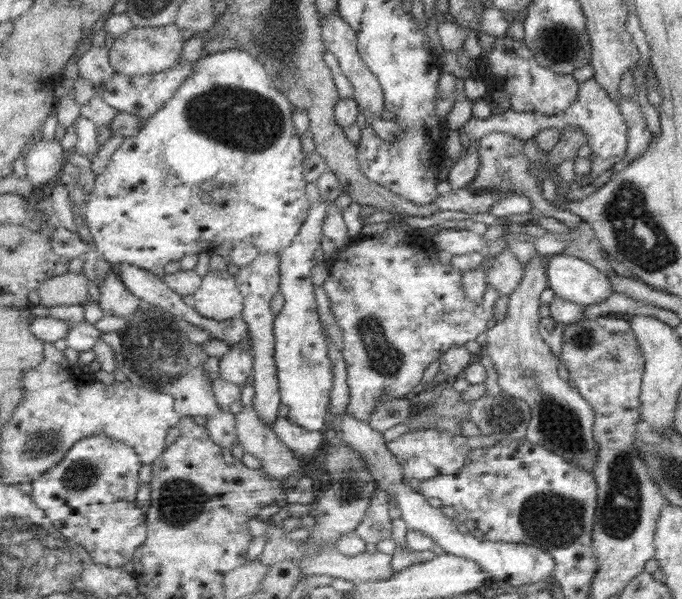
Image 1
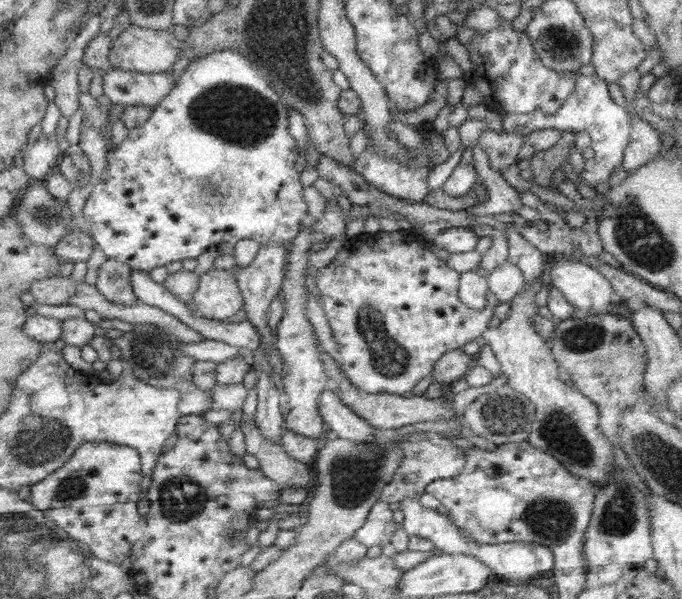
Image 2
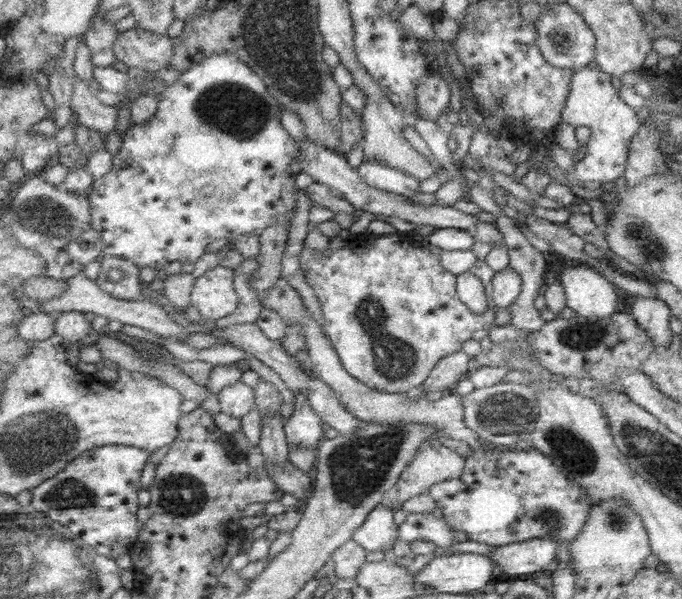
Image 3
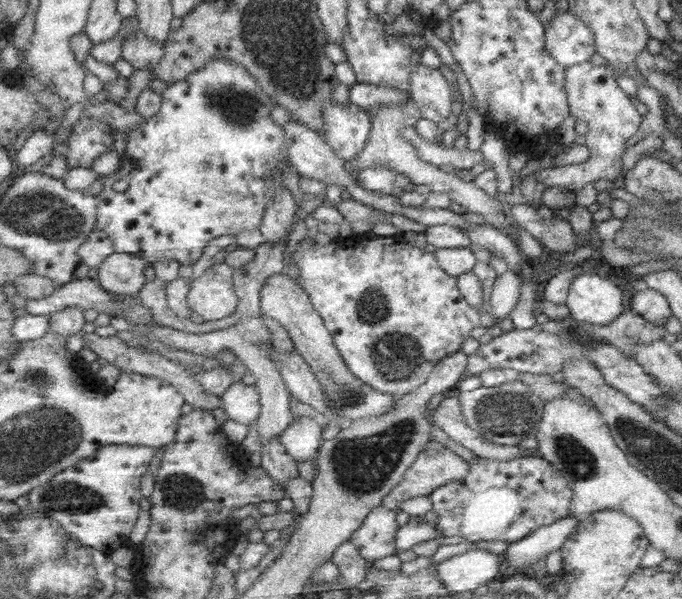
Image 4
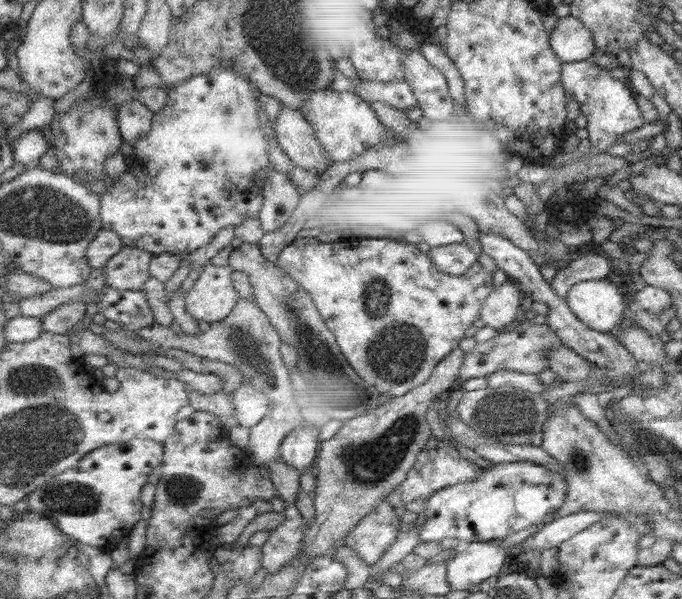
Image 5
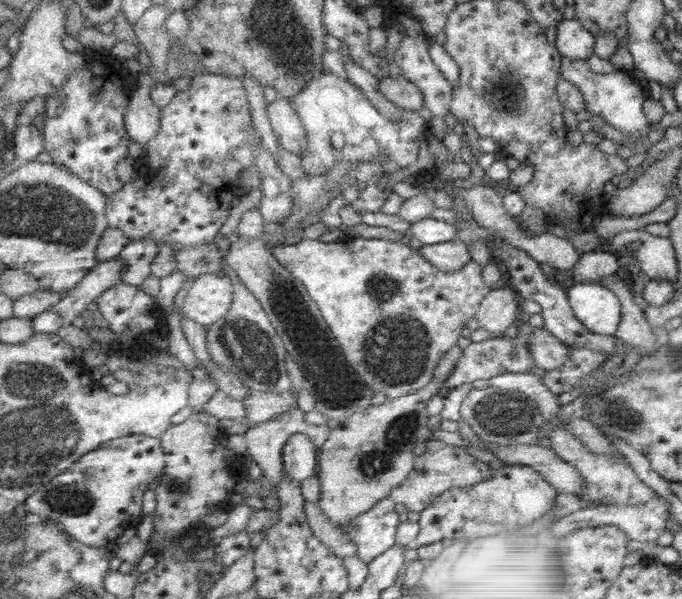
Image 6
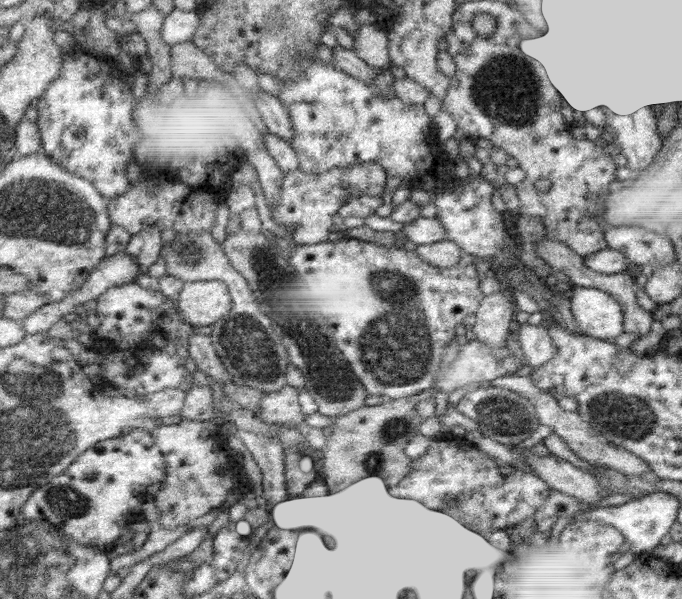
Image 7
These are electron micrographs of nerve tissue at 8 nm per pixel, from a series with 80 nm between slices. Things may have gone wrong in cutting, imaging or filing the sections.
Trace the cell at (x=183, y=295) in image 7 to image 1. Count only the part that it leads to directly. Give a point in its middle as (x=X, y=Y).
(x=219, y=297)

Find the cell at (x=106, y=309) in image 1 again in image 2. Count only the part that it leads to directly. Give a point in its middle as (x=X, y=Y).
(x=115, y=282)

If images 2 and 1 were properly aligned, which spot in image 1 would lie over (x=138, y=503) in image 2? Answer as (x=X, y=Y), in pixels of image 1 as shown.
(x=138, y=503)

